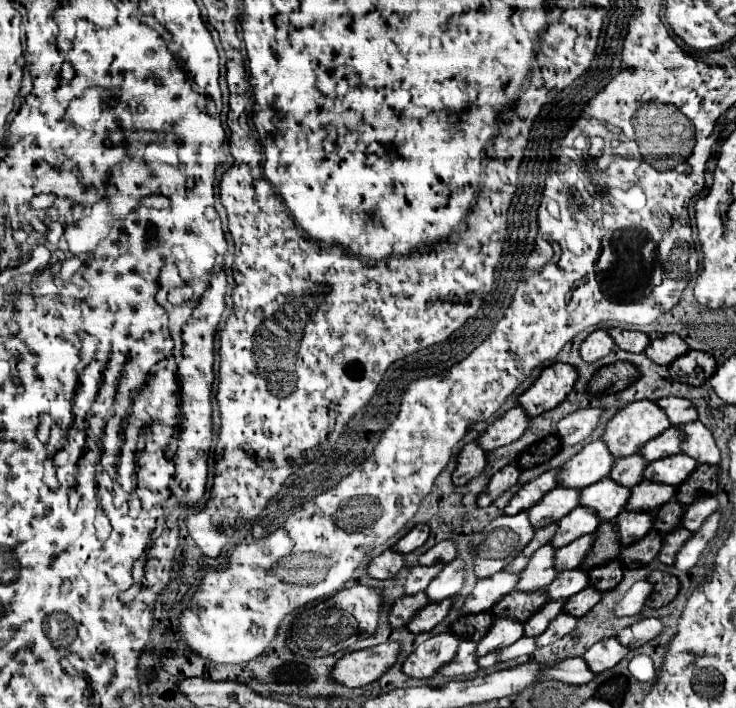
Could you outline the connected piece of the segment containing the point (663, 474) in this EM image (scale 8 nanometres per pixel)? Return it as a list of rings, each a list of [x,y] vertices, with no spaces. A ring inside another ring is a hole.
[[[676,454],[676,456],[650,462],[644,470],[644,478],[660,482],[660,484],[680,486],[694,470],[696,470],[696,462],[690,456]]]

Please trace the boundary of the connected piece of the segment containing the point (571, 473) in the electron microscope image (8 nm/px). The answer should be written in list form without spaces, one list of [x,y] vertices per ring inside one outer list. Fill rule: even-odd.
[[[594,440],[586,444],[576,456],[572,456],[560,468],[560,484],[568,488],[586,488],[606,476],[610,476],[610,468],[614,466],[614,456],[610,454],[606,442]]]

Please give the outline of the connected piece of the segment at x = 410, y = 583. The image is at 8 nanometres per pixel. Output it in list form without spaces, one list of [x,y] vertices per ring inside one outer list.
[[[438,562],[438,566],[412,566],[408,572],[408,578],[404,582],[404,590],[406,594],[418,594],[424,592],[426,586],[436,578],[438,570],[442,570],[442,562]]]

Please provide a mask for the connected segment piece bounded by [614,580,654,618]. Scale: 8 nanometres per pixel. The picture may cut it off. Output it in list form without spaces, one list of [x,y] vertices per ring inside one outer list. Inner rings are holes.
[[[646,580],[636,582],[636,584],[626,592],[626,596],[616,604],[614,614],[616,614],[618,618],[640,614],[642,608],[644,608],[644,604],[646,604],[646,600],[648,600],[650,594],[652,594],[652,590],[654,590],[654,586],[650,586],[650,582],[646,582]]]

